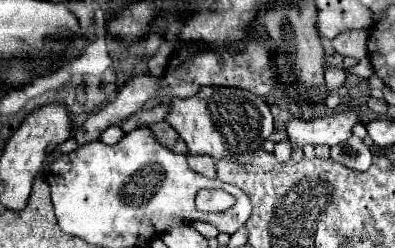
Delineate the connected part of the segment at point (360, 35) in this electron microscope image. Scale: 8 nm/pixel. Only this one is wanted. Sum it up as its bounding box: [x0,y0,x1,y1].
[332,31,368,59]

